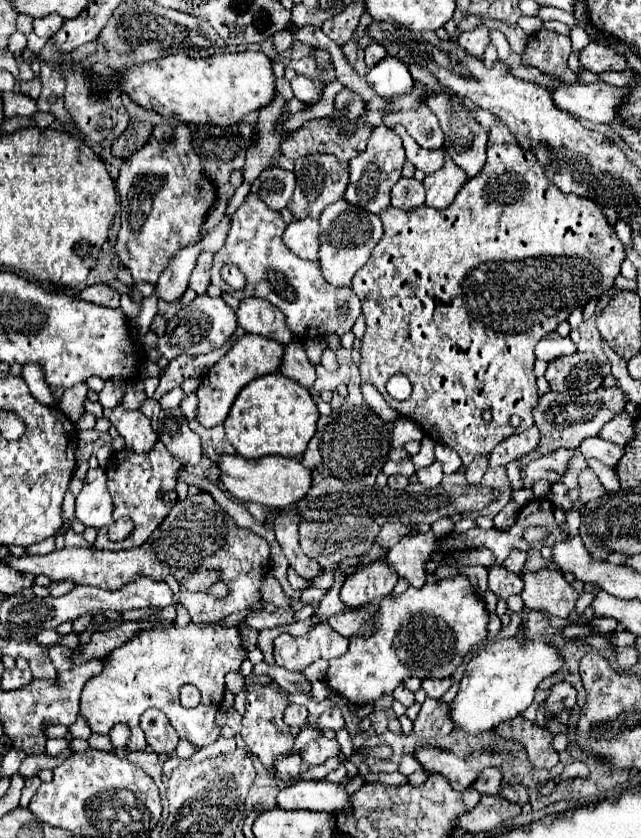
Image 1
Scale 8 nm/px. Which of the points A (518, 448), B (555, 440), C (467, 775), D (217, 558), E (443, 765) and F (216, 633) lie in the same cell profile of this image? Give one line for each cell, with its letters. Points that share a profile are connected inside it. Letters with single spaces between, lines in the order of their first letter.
A
B
C E
D
F

